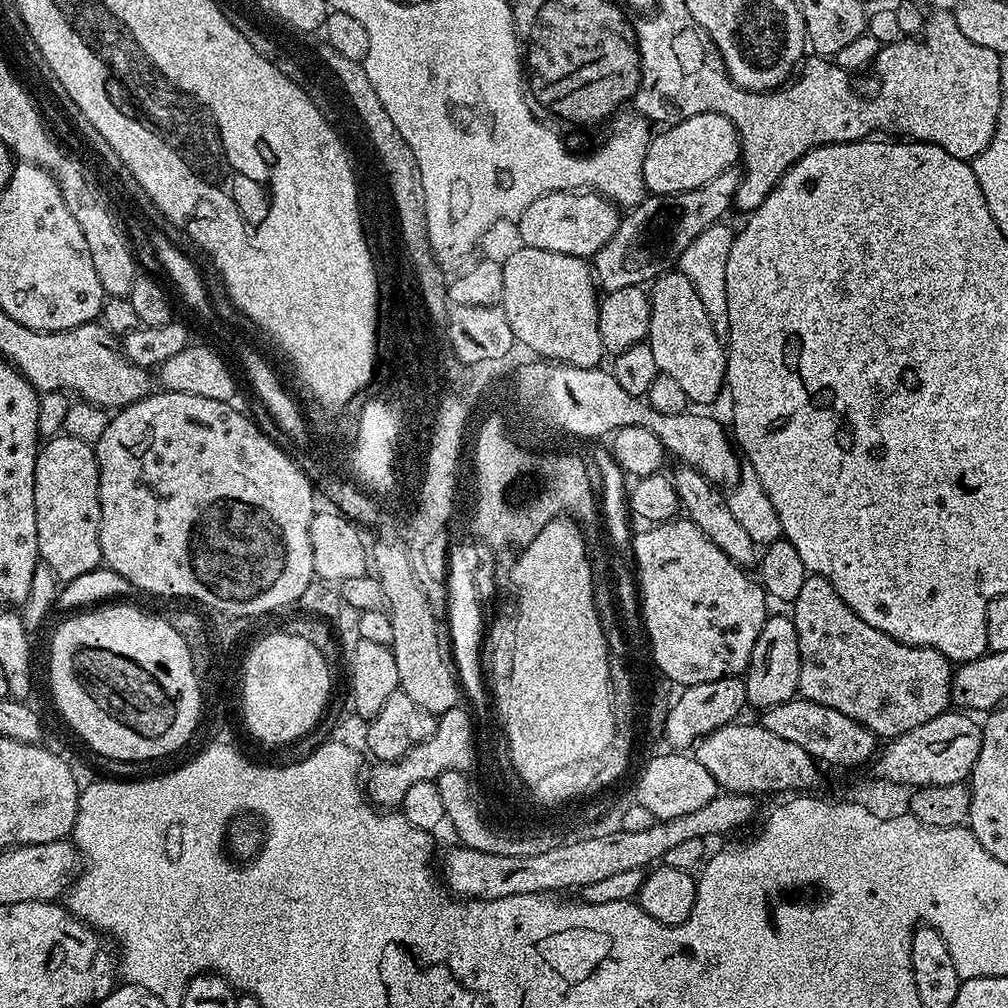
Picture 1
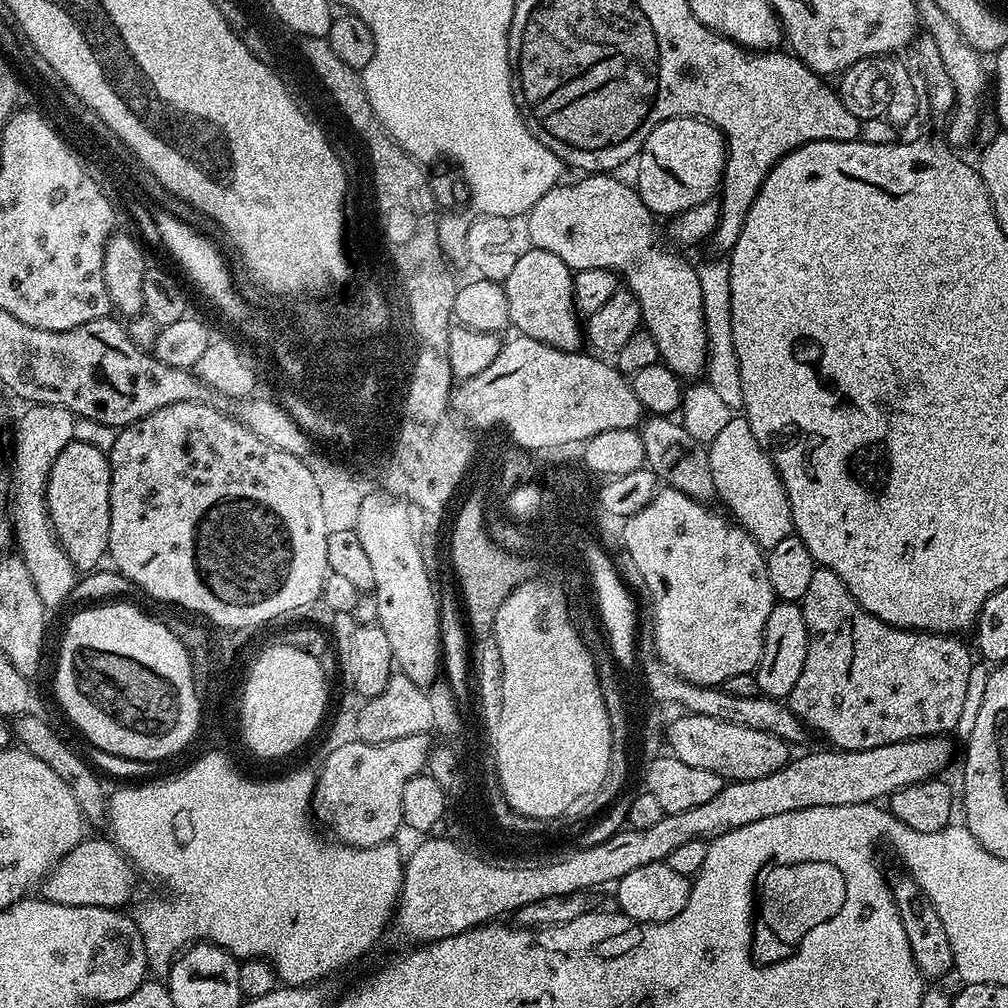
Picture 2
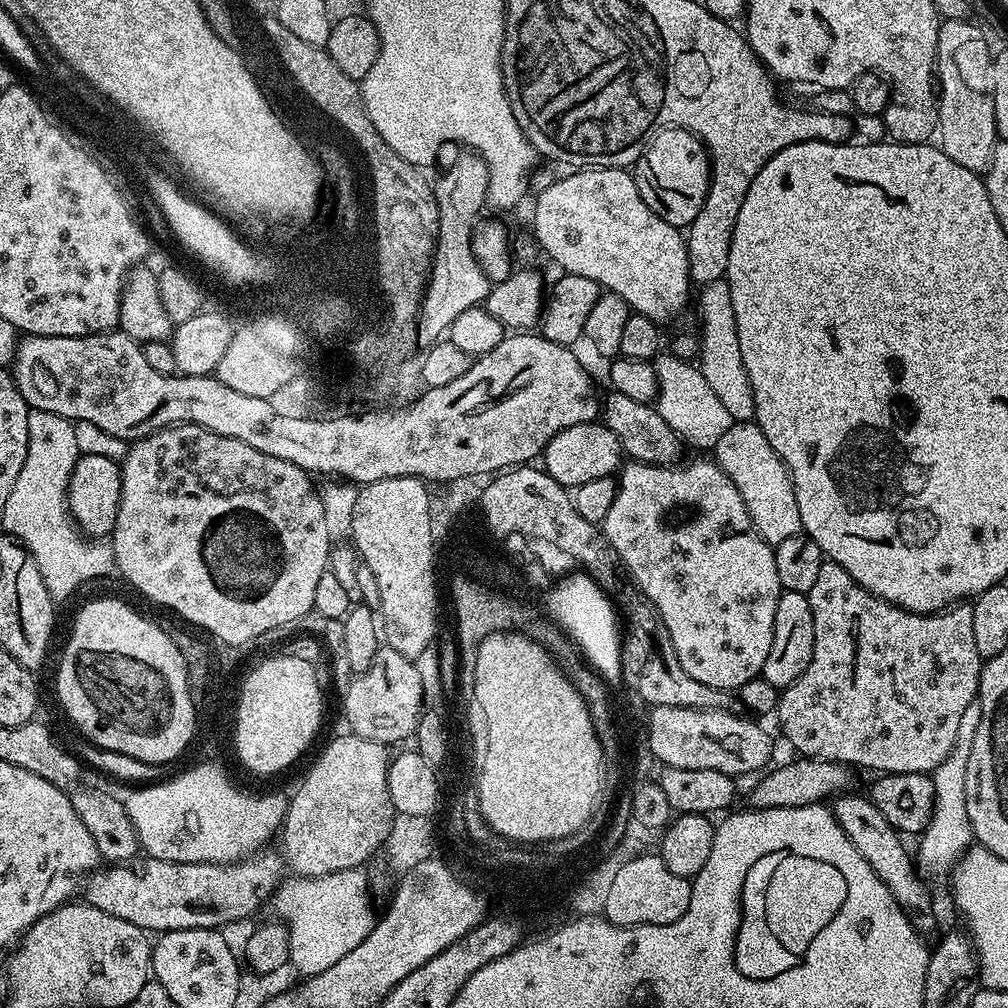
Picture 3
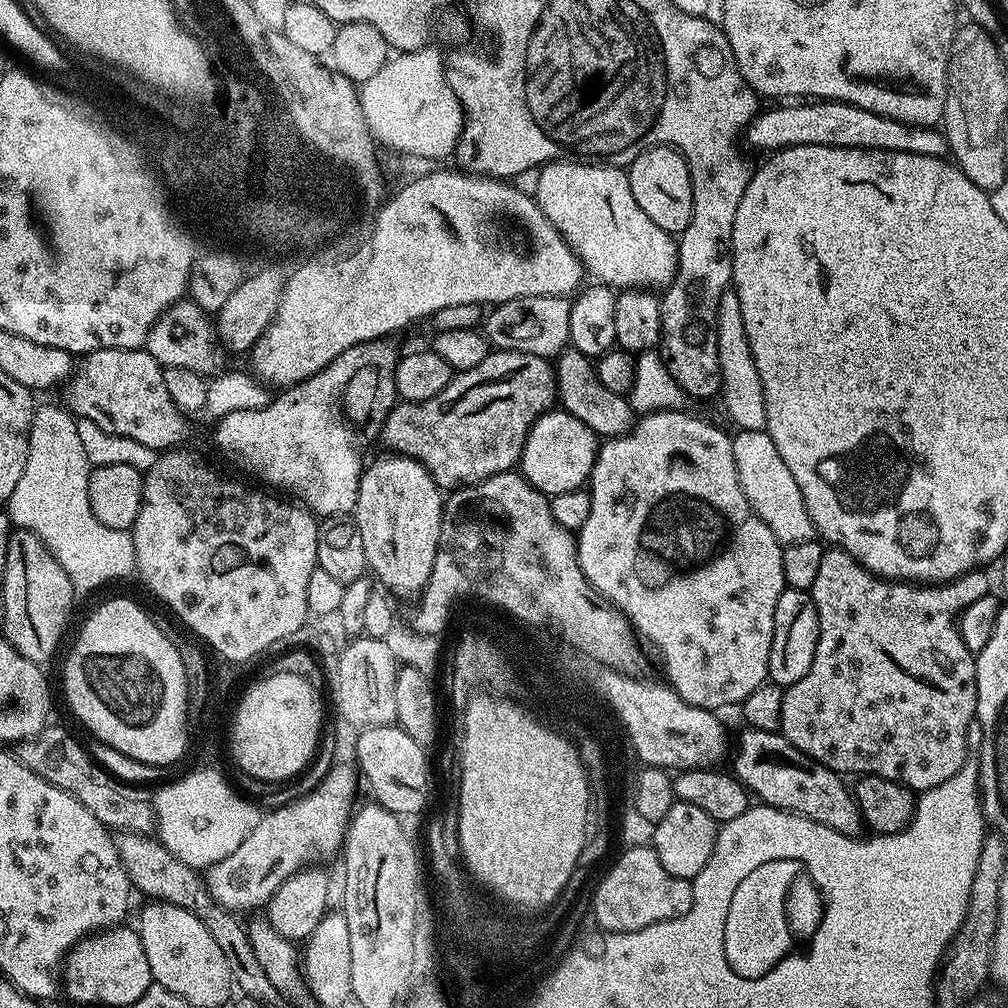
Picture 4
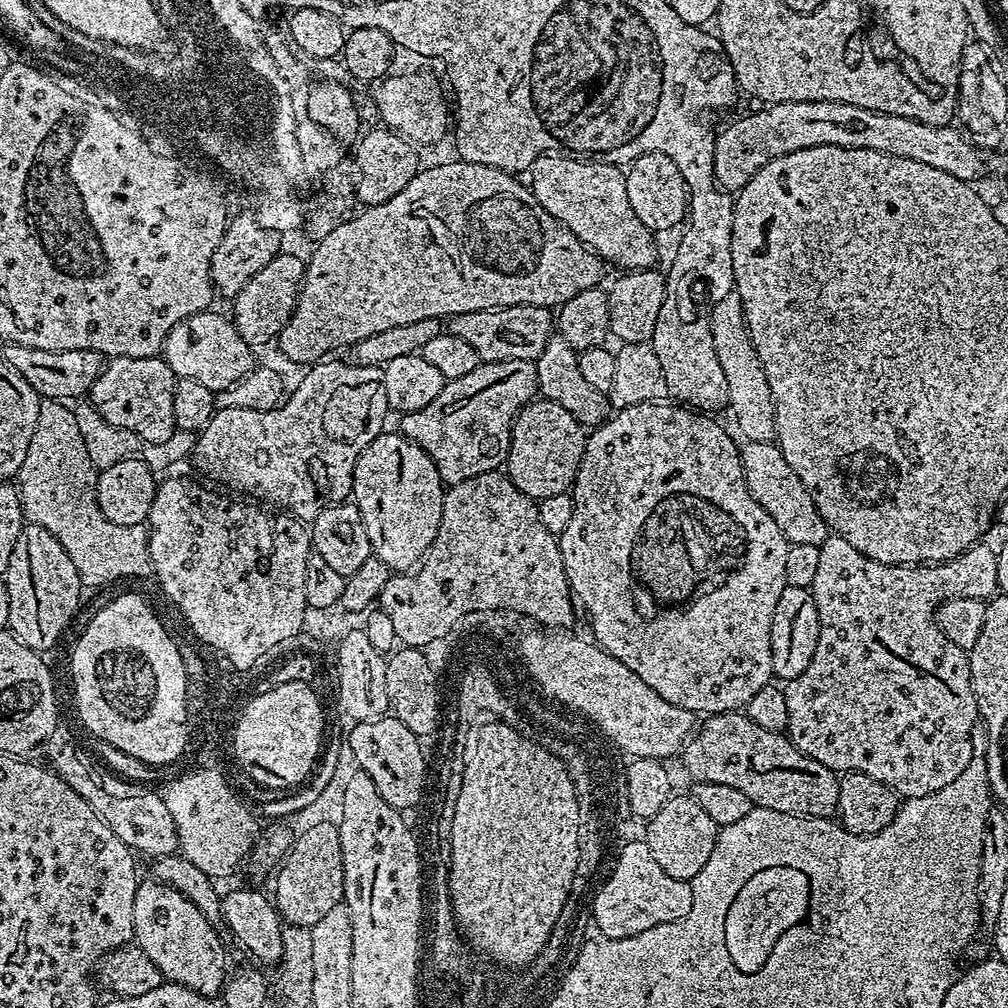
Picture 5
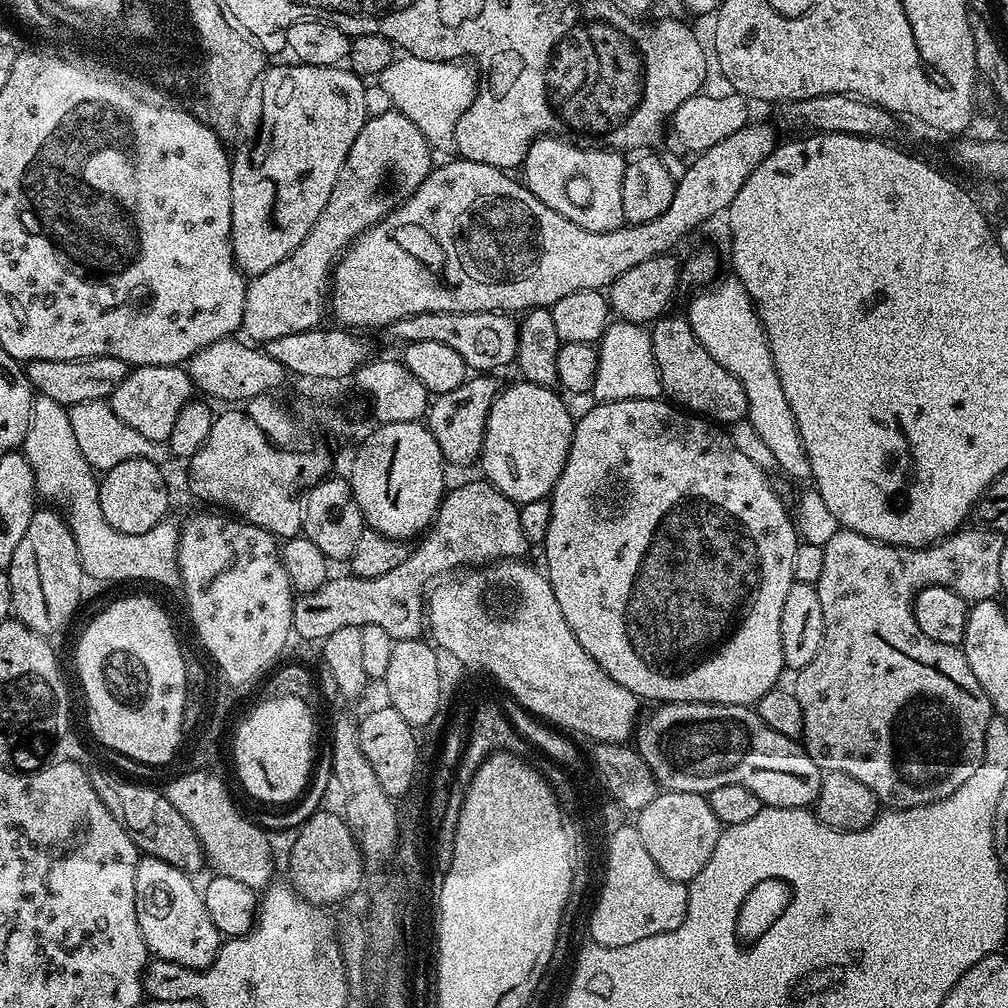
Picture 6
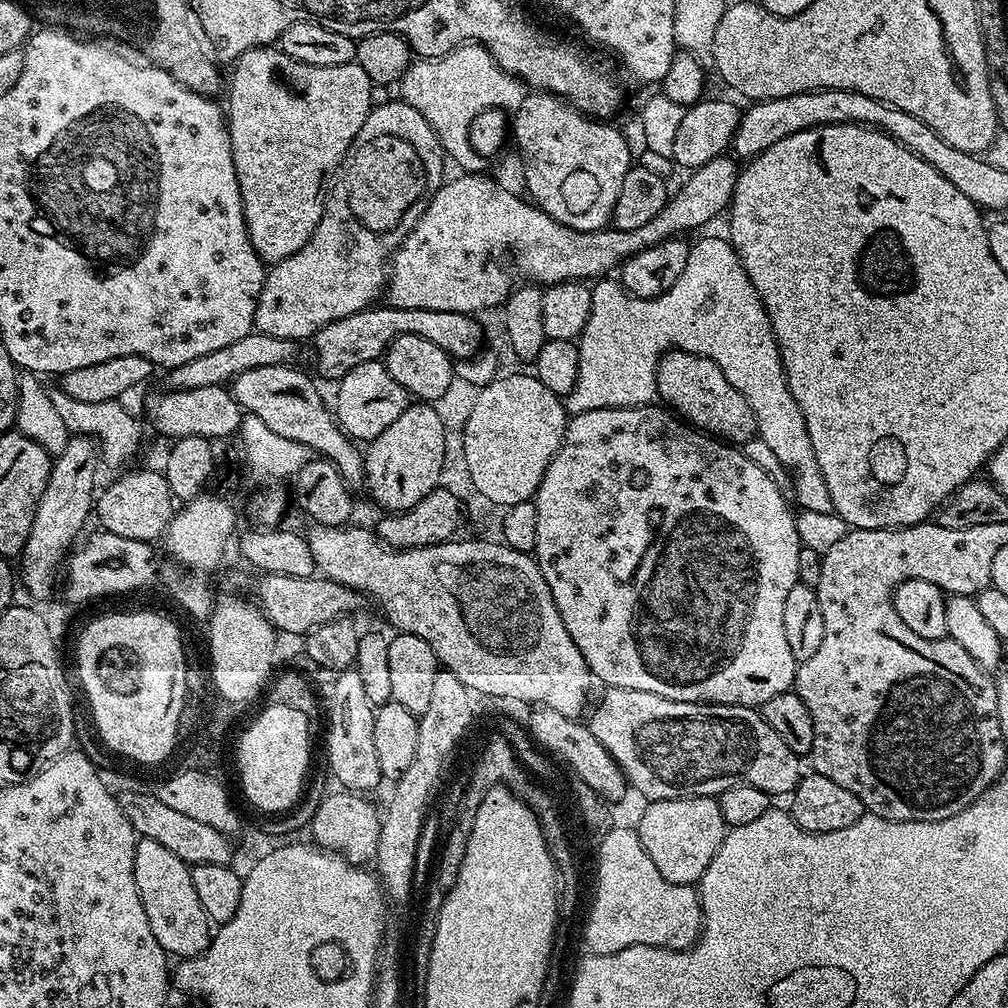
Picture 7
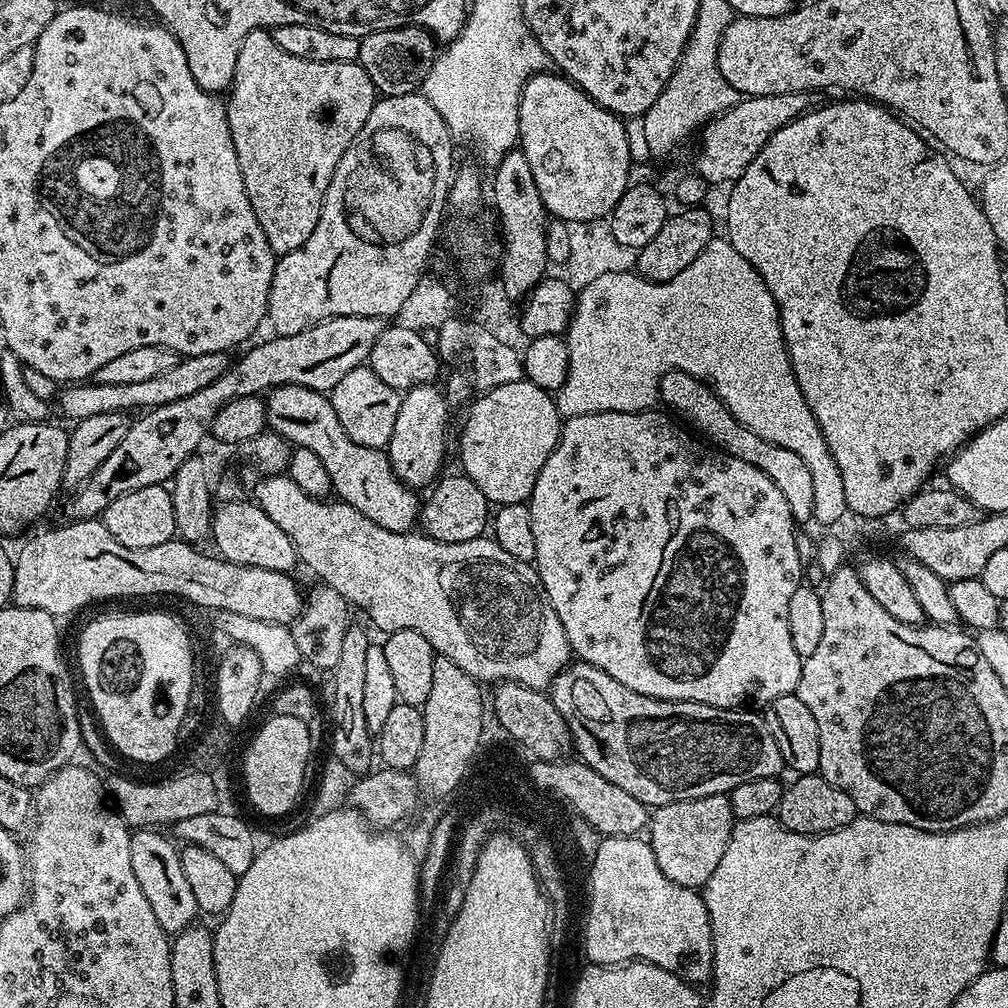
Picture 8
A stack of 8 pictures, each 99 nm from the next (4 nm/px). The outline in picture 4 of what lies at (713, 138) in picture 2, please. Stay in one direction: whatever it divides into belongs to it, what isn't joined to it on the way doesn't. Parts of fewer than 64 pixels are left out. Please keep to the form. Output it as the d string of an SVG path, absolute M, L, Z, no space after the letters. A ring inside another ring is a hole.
M666 144L647 148L627 165L626 171L630 182L630 194L634 194L634 202L642 206L646 218L650 218L654 226L662 226L662 230L667 232L684 232L692 217L692 182L688 161L679 149Z

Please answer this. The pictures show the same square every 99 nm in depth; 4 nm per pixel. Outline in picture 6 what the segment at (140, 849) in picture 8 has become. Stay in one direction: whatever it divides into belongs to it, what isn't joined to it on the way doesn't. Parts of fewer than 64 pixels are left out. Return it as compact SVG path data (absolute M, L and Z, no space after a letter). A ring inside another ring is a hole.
M144 856L136 868L136 917L142 930L142 938L146 942L149 953L157 960L178 962L178 966L191 968L208 968L214 961L222 943L220 932L210 922L210 914L206 914L206 902L201 889L191 875L174 866L170 862L162 862L153 856Z

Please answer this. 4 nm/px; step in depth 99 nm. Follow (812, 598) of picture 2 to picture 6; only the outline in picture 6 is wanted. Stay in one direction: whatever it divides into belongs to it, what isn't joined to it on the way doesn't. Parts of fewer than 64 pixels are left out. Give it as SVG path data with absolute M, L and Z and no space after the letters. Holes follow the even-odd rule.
M979 526L965 527L957 530L935 544L927 544L924 548L898 548L895 544L883 544L877 540L866 538L849 528L840 528L824 545L822 558L822 578L814 585L818 594L818 602L822 602L822 618L824 619L824 633L822 646L818 654L814 654L812 661L795 673L796 685L794 691L798 698L798 706L802 706L802 722L804 735L802 743L810 758L818 765L821 772L841 772L856 776L862 786L870 786L881 805L889 809L917 808L923 804L933 804L935 800L945 799L956 790L978 769L983 758L983 747L986 746L986 728L994 715L992 703L988 701L986 690L974 678L974 670L970 670L970 662L966 662L963 651L957 645L934 642L918 630L918 622L914 618L914 602L916 595L923 588L942 586L954 590L954 594L967 598L969 601L991 600L1001 595L998 565L1002 559L1002 546L1005 537L998 532L990 532Z

